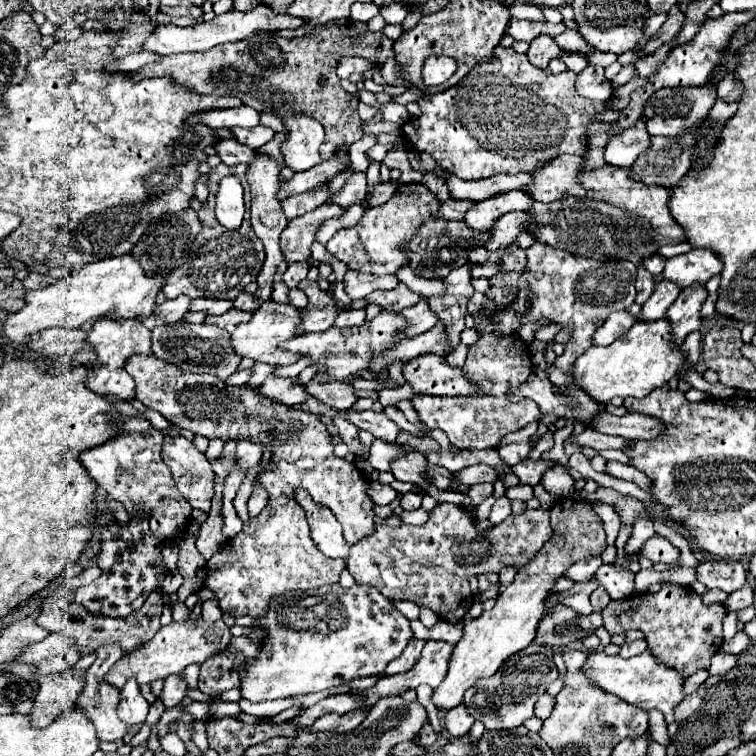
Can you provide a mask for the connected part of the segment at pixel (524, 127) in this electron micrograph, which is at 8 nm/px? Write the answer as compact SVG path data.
M496 46L492 62L480 62L474 66L460 84L440 92L426 94L422 92L418 106L422 114L408 120L402 126L406 144L416 152L430 154L440 168L450 174L456 174L464 180L480 180L494 174L534 174L536 168L558 154L586 154L586 126L596 112L608 108L604 102L582 98L576 88L576 74L570 70L562 74L552 74L548 68L536 68L528 62L526 54L518 54L512 48Z

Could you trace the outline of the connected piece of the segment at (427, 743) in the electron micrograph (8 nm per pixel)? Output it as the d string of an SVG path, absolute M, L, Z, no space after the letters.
M426 722L424 726L422 726L422 730L420 730L420 734L416 734L416 738L414 738L414 744L420 744L420 746L424 746L424 748L430 748L434 742L436 742L436 738L438 738L438 734L432 730L432 726Z

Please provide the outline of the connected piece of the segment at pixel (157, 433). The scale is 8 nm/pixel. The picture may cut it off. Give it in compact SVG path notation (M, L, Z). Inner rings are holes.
M156 428L146 432L122 432L96 448L88 448L78 460L88 476L112 498L122 502L130 514L134 514L134 506L152 512L150 528L160 540L174 540L188 526L192 506L178 492L168 466L160 458L162 442L164 432ZM118 468L124 468L124 474L118 474Z

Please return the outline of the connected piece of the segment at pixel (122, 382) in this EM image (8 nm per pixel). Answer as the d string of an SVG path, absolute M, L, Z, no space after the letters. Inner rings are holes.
M98 318L92 326L92 330L86 334L86 342L94 348L96 358L88 364L92 370L86 378L86 386L108 398L108 400L132 400L134 398L134 382L124 370L124 362L132 354L152 354L150 350L150 330L144 328L138 320L112 320L112 318Z

